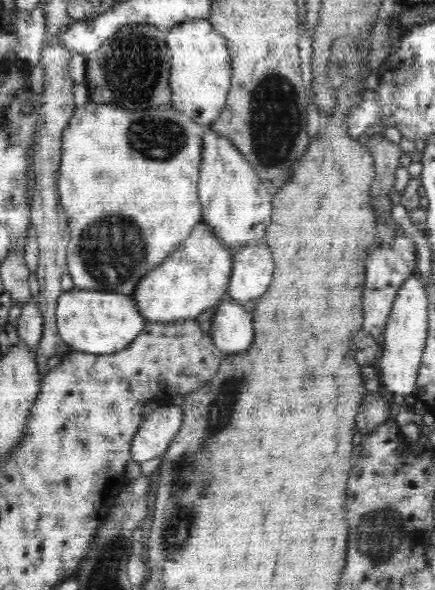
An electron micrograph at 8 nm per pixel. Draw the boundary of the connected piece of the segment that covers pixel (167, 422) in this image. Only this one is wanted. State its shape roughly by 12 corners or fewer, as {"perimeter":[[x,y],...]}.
{"perimeter":[[184,407],[147,415],[131,441],[133,461],[161,456],[183,423]]}

